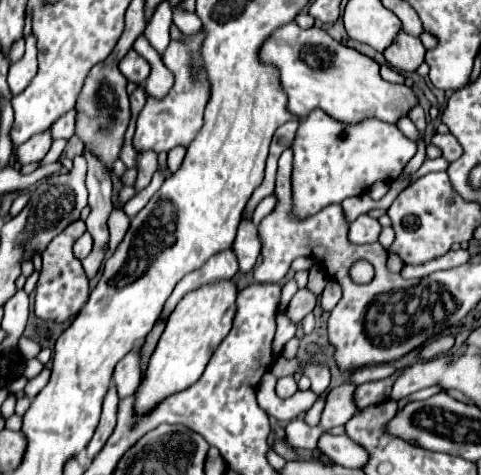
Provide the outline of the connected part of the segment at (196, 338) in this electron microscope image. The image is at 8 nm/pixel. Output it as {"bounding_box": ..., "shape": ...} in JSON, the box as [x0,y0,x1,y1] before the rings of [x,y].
{"bounding_box":[135,280,237,418],"shape":[[[221,280],[209,286],[201,286],[189,292],[173,310],[167,320],[167,326],[147,362],[147,370],[143,380],[135,390],[135,416],[145,418],[159,406],[167,396],[177,394],[197,382],[213,354],[213,350],[223,342],[223,338],[231,330],[233,314],[235,314],[235,296],[237,288],[233,280]]]}

